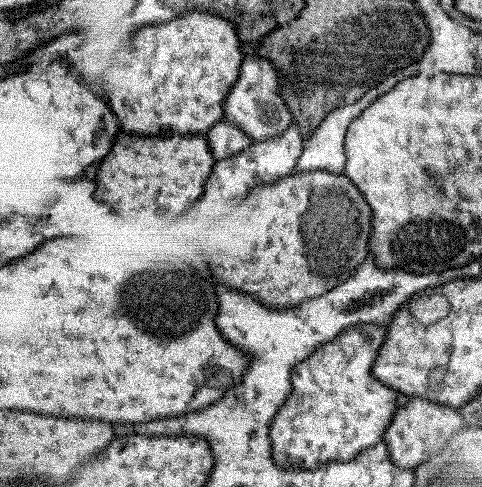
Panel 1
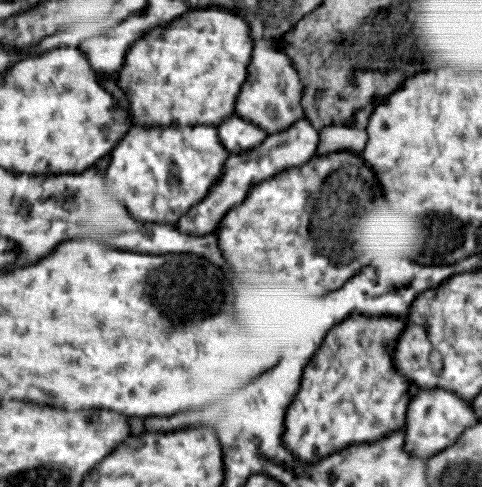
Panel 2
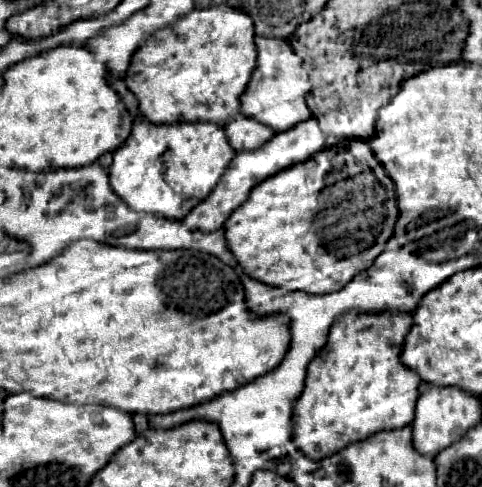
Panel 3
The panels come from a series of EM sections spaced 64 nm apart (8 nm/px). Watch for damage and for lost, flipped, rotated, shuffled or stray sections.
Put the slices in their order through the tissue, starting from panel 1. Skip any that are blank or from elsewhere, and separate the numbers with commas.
1, 2, 3

